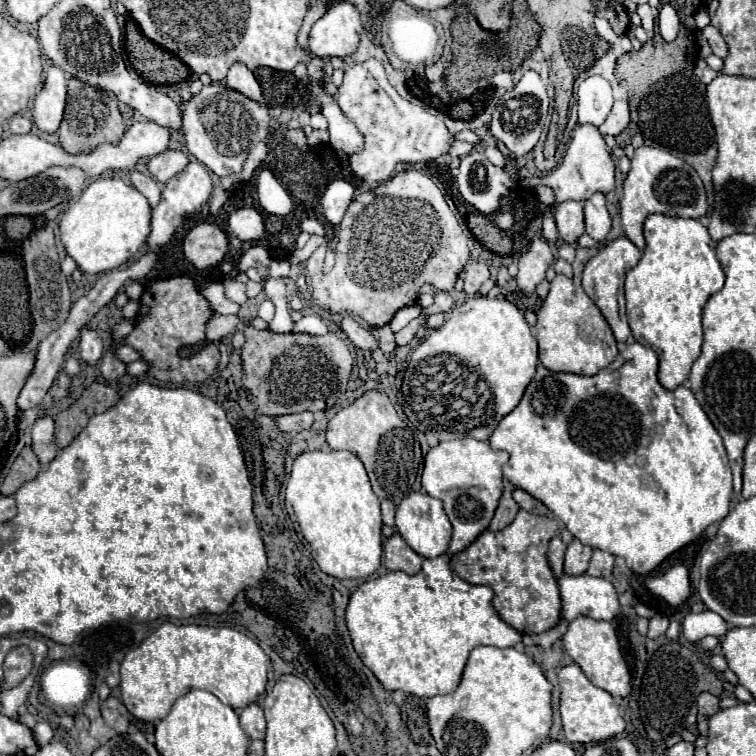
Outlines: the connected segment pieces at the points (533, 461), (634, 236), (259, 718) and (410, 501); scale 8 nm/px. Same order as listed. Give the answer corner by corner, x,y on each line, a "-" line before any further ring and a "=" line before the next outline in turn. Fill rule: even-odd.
638,342
630,344
624,352
618,354
618,358
608,368
600,370
594,376
558,374
558,372
546,370
540,364
536,370
536,376
530,382
530,386
526,388
520,404
508,416
504,416
500,420
500,424
494,428
494,432
490,434
490,440
488,440
492,450
506,450
510,454
512,460
508,460
502,468
502,474
510,484
536,496
536,500
540,500
560,522
564,522
564,526
572,532
572,536
578,538
582,544
588,544
590,548
606,550
612,556
624,558
626,566
632,572
642,574
642,576
646,576
654,568
658,568
658,564
662,560
666,560
672,552
684,548
686,544
690,544
698,536
702,536
702,532
710,524
724,520
730,512
730,496
732,496
732,472
728,466
728,458
726,458
726,450
720,440
720,434
716,432
716,428
708,420
706,412
700,408
698,400
694,398
694,394
686,386
680,386
676,390
666,390
658,382
656,374
658,374
656,352
648,346
638,344
=
643,145
634,150
632,168
624,180
622,200
620,200
620,218
626,238
636,244
640,250
644,248
642,224
650,214
666,214
680,218
700,218
708,210
706,192
700,176
694,168
690,168
684,160
676,158
672,150
665,146
=
248,704
246,708
238,710
238,716
240,716
240,724
242,724
244,732
250,738
258,738
258,740
264,738
266,720
264,720
264,712
262,712
262,708
258,704
=
410,492
396,508
396,530
408,542
408,546
424,558
436,558
448,550
452,524
442,508
438,498
428,496
426,492

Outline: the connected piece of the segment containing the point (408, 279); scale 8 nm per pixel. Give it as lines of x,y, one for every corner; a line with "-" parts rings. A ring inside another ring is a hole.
411,166
407,169
409,168
415,168
421,172
416,172
416,170
396,172
390,180
386,180
388,182
381,183
369,183
360,179
360,185
355,188
355,195
363,190
374,190
358,194
352,200
352,204
348,206
344,220
336,228
336,238
338,238
336,264
328,274
318,272
316,264
312,264
312,262
316,262
316,252
310,256
306,270
310,274
312,300
322,310
336,312
336,314
348,312
352,316
360,316
364,322
368,322
368,326
378,328
378,326
388,324
400,308
414,306
418,300
420,288
424,284
432,284
432,286
444,290
450,286
450,282
448,282
450,274
452,274
452,282
454,282
454,278
457,280
459,277
459,274
456,277
456,266
458,266
458,270
462,270
464,264
467,264
473,244
461,227
454,203
445,189
442,194
440,188
428,176
422,174
422,172
430,174
426,168

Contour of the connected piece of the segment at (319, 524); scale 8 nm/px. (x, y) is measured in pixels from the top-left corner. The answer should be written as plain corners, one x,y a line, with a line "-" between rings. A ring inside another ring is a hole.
348,450
302,452
286,484
285,509
298,538
322,572
334,578
366,578
382,560
380,498
374,494
362,462

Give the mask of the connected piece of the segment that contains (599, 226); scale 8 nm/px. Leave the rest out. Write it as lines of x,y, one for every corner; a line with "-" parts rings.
596,192
588,200
584,200
584,214
586,214
586,232
598,242
604,240
612,224
602,192

